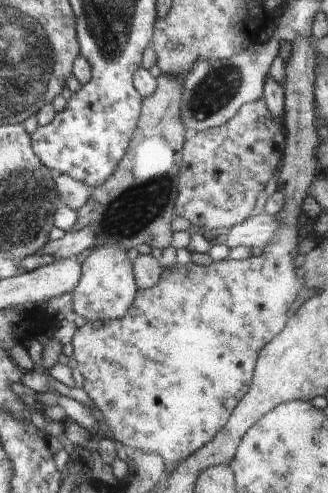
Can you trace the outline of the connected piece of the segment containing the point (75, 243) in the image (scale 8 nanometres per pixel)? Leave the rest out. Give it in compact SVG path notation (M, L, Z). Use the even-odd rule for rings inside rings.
M90 228L66 231L62 238L51 240L39 250L42 254L50 254L56 258L74 259L78 254L96 245L96 236Z

